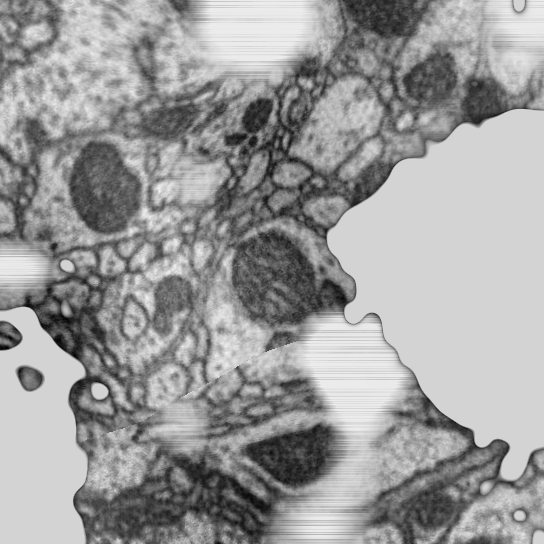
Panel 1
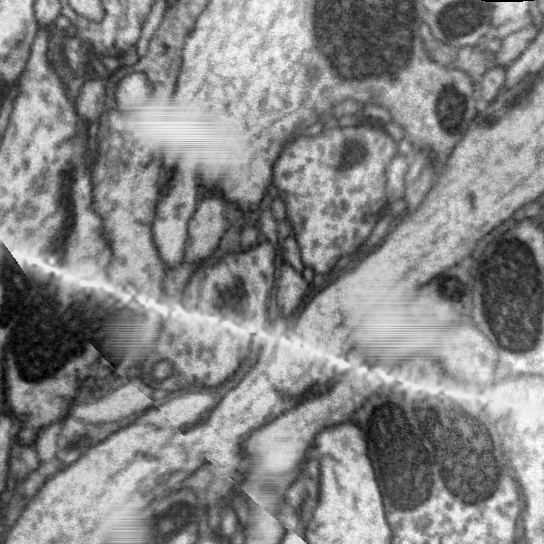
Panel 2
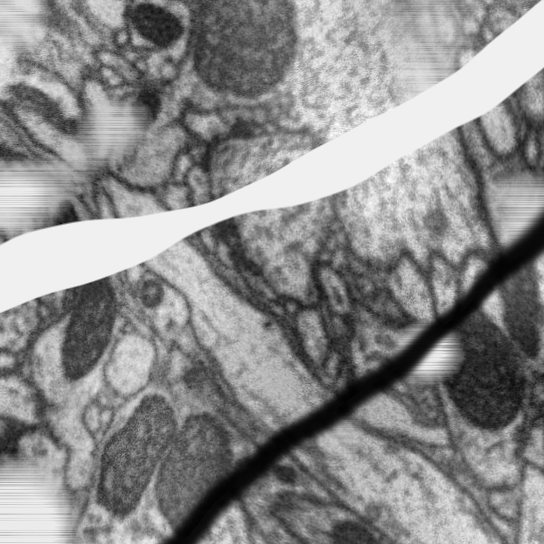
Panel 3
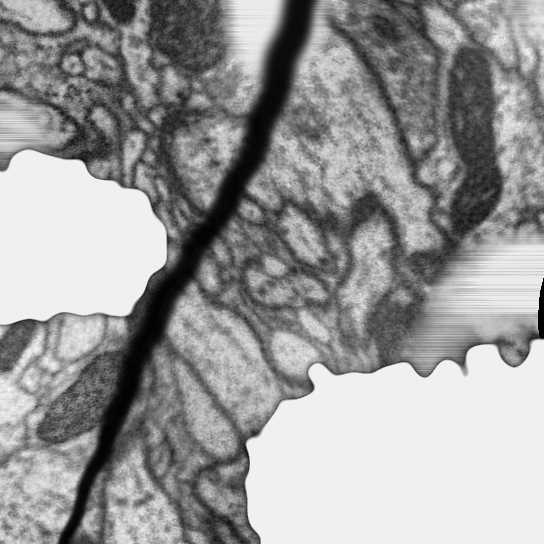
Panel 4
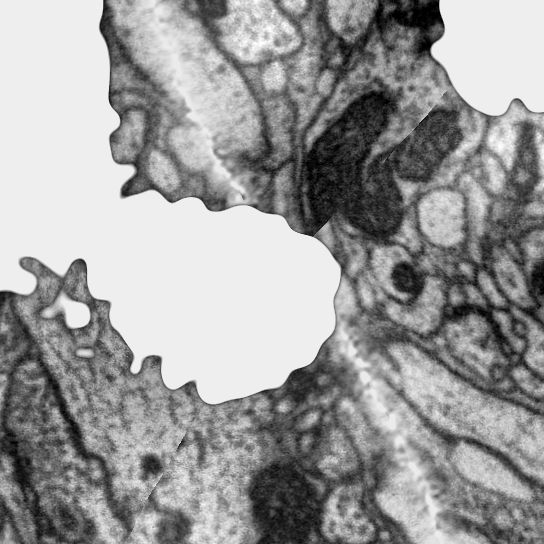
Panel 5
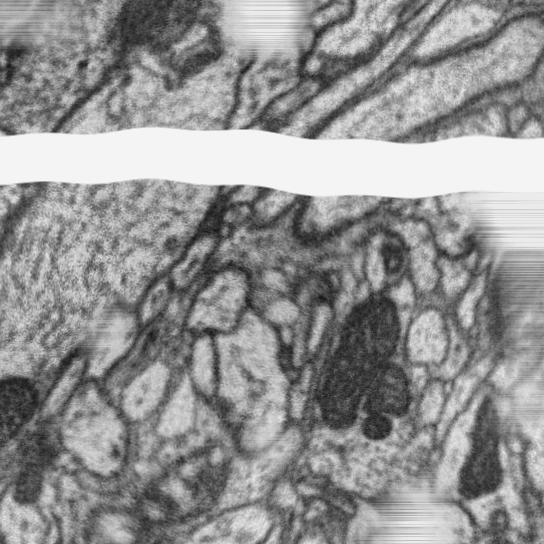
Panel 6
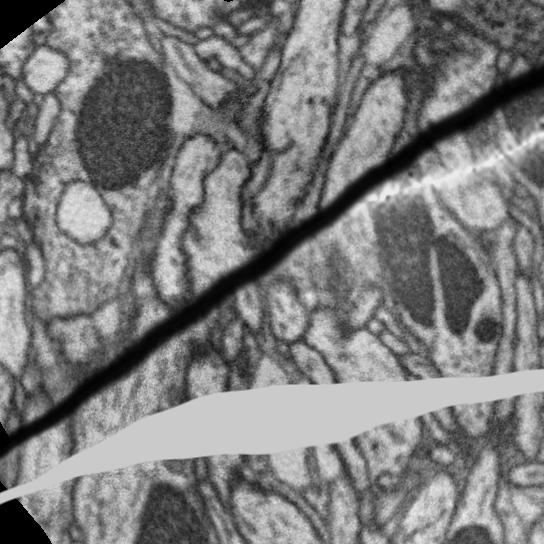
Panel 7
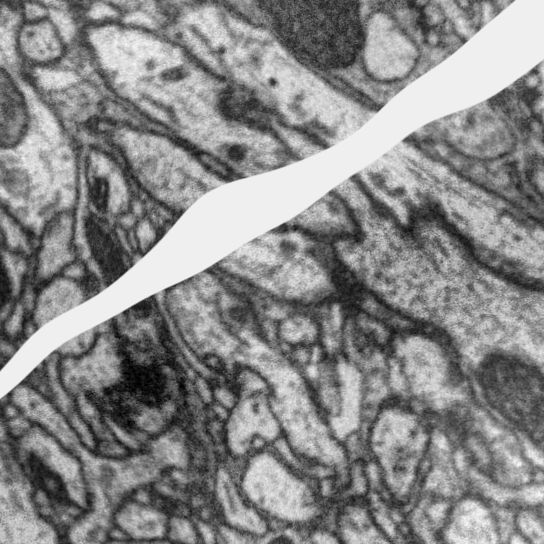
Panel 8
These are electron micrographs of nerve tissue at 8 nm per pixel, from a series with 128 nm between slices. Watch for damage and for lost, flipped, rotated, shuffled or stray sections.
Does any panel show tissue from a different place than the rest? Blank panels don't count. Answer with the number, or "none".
1

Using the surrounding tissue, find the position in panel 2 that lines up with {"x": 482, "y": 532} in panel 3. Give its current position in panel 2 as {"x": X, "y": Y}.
{"x": 45, "y": 510}

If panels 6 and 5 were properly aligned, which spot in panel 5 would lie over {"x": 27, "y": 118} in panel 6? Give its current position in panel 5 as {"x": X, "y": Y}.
{"x": 37, "y": 394}

